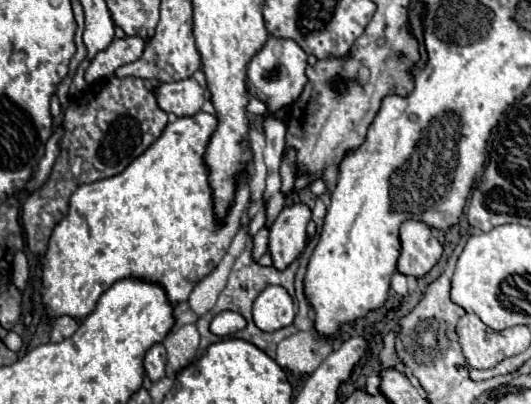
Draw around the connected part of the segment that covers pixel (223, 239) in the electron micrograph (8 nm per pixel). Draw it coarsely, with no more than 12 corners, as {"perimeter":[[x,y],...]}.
{"perimeter":[[204,111],[80,185],[42,259],[50,315],[124,277],[186,301],[250,203],[216,217]]}

